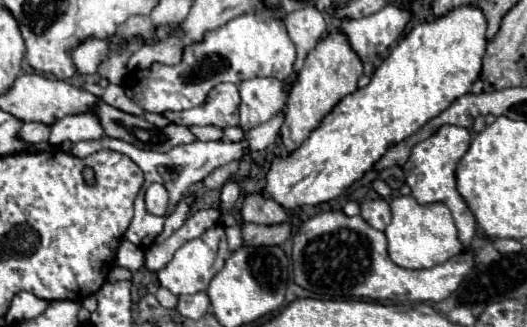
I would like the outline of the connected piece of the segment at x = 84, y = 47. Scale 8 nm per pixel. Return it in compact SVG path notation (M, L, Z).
M89 37L87 41L81 41L79 45L71 47L67 51L67 55L71 57L75 69L79 75L95 75L99 65L109 57L111 47L109 47L109 37L105 39L97 39L97 37Z

